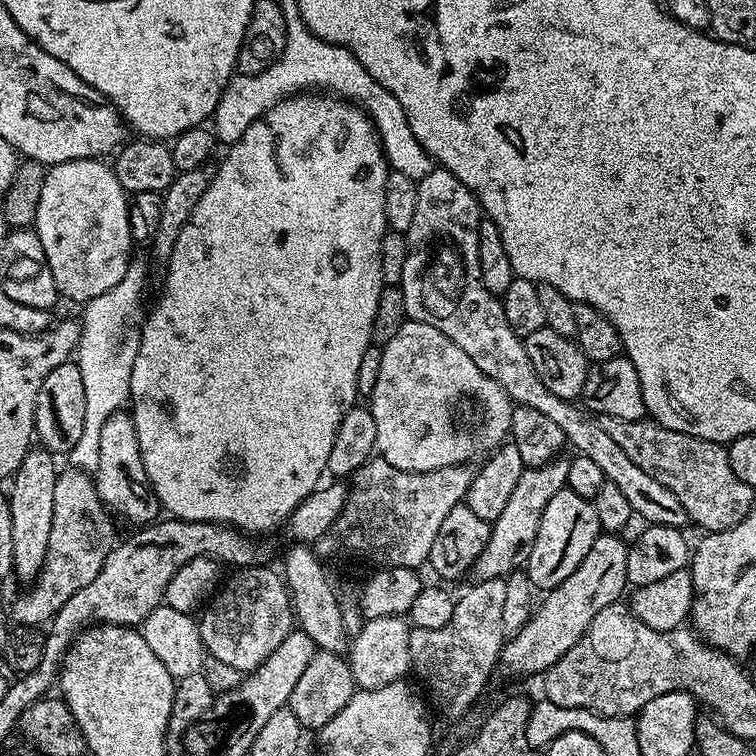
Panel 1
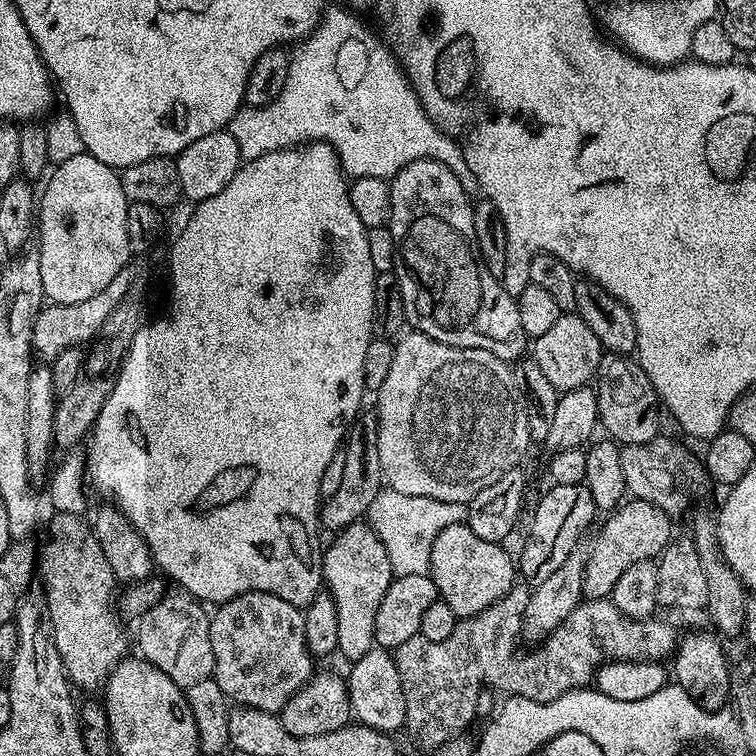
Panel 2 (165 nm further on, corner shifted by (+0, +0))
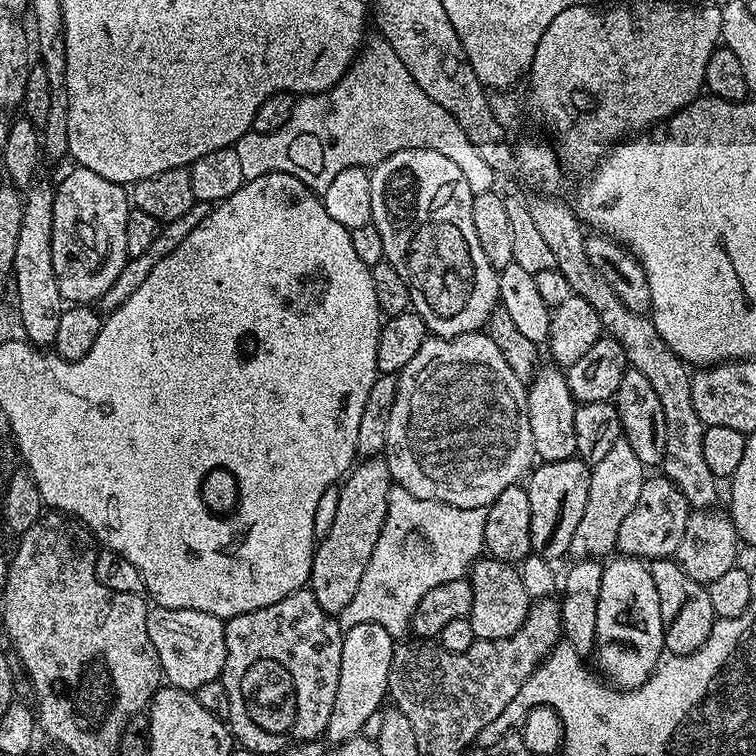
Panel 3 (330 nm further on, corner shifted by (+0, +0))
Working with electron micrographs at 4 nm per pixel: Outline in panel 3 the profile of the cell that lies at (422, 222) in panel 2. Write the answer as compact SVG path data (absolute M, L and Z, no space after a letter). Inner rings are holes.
M403 148L387 158L379 161L370 172L370 210L372 211L372 223L378 230L382 238L382 250L387 264L394 266L398 274L402 277L402 282L410 290L411 311L417 312L426 322L429 333L432 336L457 336L467 332L479 332L487 325L490 314L500 304L500 277L486 262L486 254L482 254L482 245L478 243L478 233L474 230L474 221L470 215L472 205L472 191L470 182L466 182L466 174L462 174L462 169L450 158L445 158L443 154L438 154L438 150L426 150L425 148Z

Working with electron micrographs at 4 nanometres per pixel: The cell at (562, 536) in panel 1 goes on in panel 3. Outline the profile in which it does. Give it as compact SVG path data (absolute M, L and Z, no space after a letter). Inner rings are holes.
M579 458L549 464L540 462L531 469L526 487L530 498L530 542L535 555L549 562L568 556L570 538L574 538L574 530L578 530L582 510L586 510L591 473L591 467Z

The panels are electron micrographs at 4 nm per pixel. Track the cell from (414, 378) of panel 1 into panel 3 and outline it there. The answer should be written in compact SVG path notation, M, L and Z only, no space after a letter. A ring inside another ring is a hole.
M487 331L467 332L457 336L432 336L422 342L418 354L406 362L406 366L396 376L396 397L394 406L390 410L389 428L386 430L386 440L383 455L388 462L388 469L393 481L409 491L414 498L430 499L434 502L448 503L456 507L484 507L494 502L506 486L523 481L529 475L530 469L536 460L534 438L530 434L530 418L528 417L528 390L525 381L510 370L510 362L502 358L502 350L494 346Z

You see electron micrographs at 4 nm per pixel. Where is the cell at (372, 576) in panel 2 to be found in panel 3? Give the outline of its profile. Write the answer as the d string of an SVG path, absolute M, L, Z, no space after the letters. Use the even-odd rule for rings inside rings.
M360 624L344 632L338 689L324 735L331 745L341 745L361 735L368 720L377 715L376 710L387 697L395 645L396 640L378 624Z

